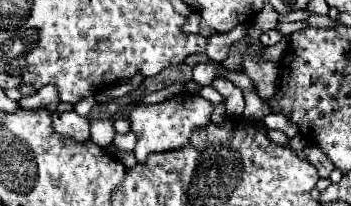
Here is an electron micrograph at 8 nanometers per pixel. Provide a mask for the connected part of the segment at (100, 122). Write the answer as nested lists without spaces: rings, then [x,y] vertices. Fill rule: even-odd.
[[[115,118],[91,120],[91,140],[97,146],[109,146],[113,142]]]

